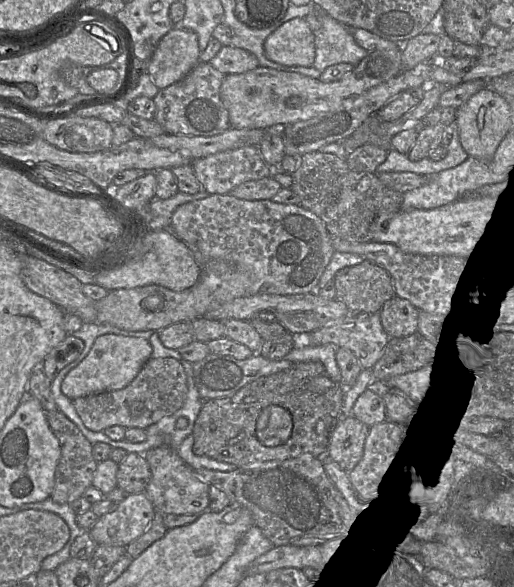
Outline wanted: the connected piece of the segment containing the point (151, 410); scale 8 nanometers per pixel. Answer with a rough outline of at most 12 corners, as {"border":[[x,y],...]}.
{"border":[[150,358],[126,387],[71,399],[94,432],[177,412],[186,374]]}

